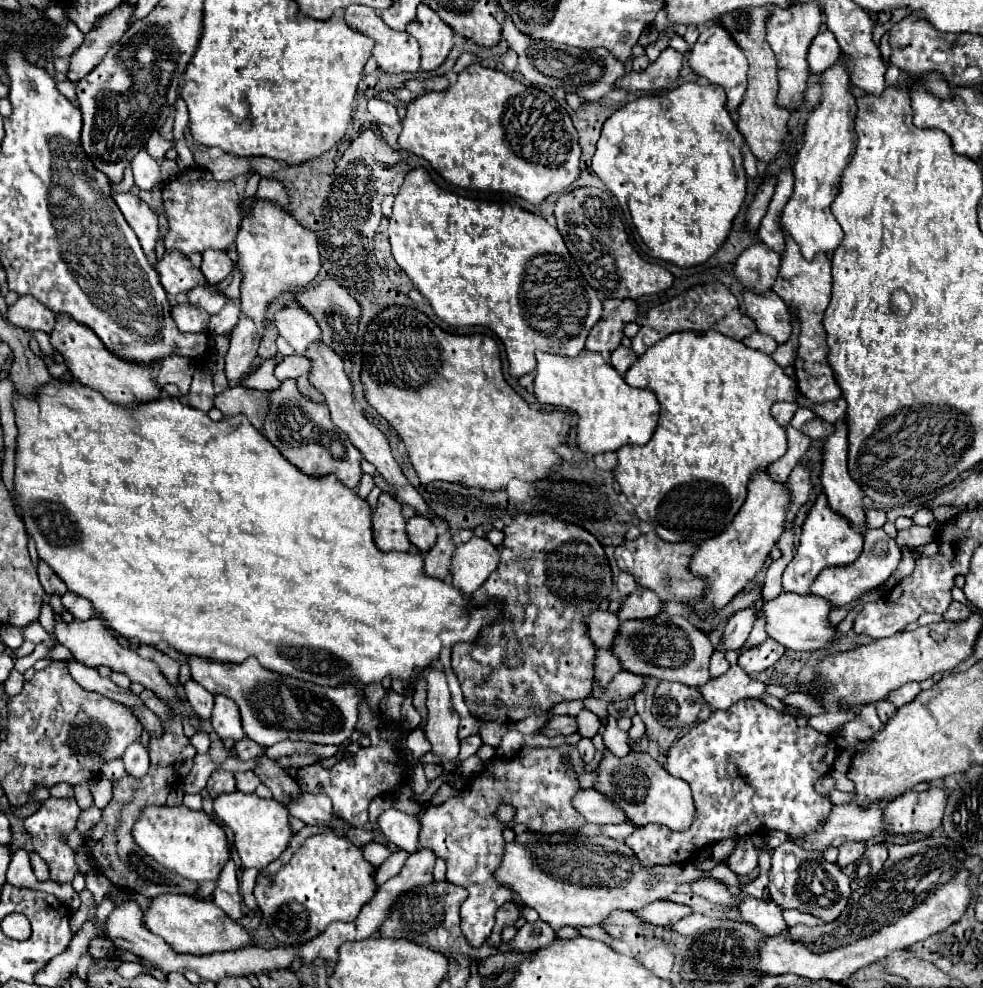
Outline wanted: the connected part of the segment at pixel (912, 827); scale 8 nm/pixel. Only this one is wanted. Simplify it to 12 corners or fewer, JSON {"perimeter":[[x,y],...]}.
{"perimeter":[[906,792],[884,806],[890,834],[940,828],[946,792]]}

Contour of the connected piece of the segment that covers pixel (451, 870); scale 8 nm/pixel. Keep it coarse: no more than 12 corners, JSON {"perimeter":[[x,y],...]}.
{"perimeter":[[576,746],[522,748],[420,816],[420,846],[468,890],[472,948],[514,898],[496,810],[536,832],[584,818]]}

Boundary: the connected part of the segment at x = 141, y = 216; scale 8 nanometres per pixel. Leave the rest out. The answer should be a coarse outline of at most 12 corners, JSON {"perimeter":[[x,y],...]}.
{"perimeter":[[130,192],[114,194],[120,212],[152,256],[158,216]]}

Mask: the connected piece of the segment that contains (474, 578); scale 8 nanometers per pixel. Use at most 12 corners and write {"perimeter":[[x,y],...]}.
{"perimeter":[[486,538],[458,544],[450,564],[454,588],[470,596],[496,570]]}

